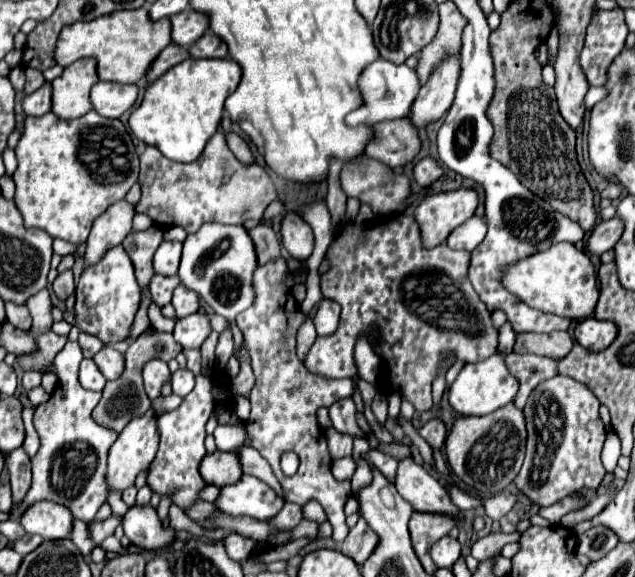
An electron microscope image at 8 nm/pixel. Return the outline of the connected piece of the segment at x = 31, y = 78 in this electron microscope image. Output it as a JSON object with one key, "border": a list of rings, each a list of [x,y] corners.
{"border":[[[26,70],[26,84],[24,84],[24,94],[32,94],[36,92],[42,84],[44,84],[44,76],[42,72],[36,72],[36,70]]]}

